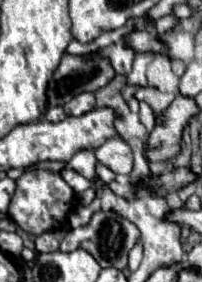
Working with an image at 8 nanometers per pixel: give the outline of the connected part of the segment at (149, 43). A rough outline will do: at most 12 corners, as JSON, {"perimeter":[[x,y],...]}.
{"perimeter":[[134,30],[126,42],[136,52],[160,52],[166,54],[164,44],[150,32]]}

